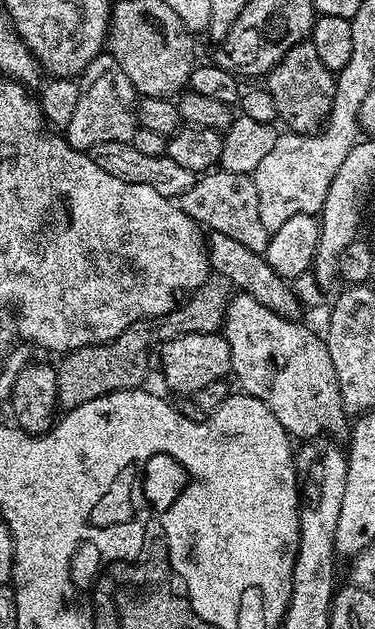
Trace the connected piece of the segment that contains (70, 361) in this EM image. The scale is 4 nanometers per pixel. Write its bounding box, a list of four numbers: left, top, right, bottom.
[55,275,234,409]

